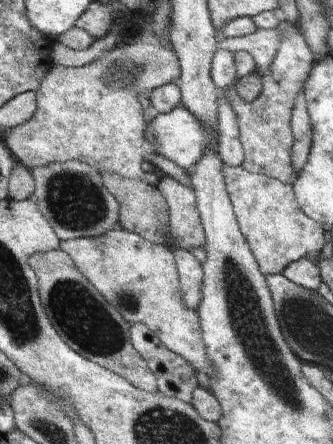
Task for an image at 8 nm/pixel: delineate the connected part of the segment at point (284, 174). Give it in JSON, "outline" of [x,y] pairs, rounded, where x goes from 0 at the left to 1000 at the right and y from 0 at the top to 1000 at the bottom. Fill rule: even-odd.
{"outline":[[[841,50],[835,59],[850,68],[856,83],[817,144],[793,160],[784,176],[787,205],[778,216],[757,230],[739,230],[715,214],[706,196],[691,196],[685,203],[664,200],[655,209],[661,218],[676,218],[712,261],[718,318],[736,347],[727,378],[745,387],[781,390],[853,414],[880,417],[895,394],[877,369],[874,338],[883,309],[874,295],[874,252],[886,236],[886,221],[898,216],[901,200],[949,135],[937,110],[895,63],[859,61],[859,52],[865,50]]]}

